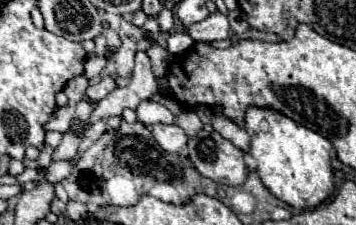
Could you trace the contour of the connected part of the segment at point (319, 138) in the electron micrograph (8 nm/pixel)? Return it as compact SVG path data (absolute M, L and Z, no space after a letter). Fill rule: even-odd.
M247 107L245 129L251 137L249 153L257 161L257 173L277 199L293 209L313 209L333 195L333 145L329 139L269 107Z

